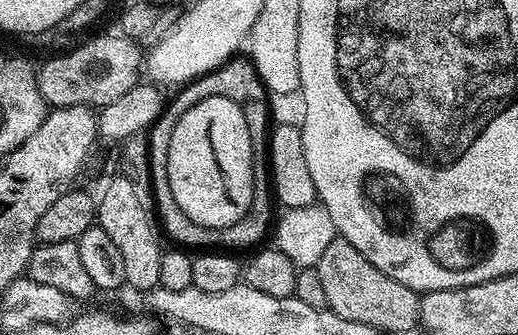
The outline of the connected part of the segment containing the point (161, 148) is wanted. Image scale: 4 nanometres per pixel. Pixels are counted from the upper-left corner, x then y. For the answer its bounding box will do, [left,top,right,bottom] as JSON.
[147,88,274,251]

